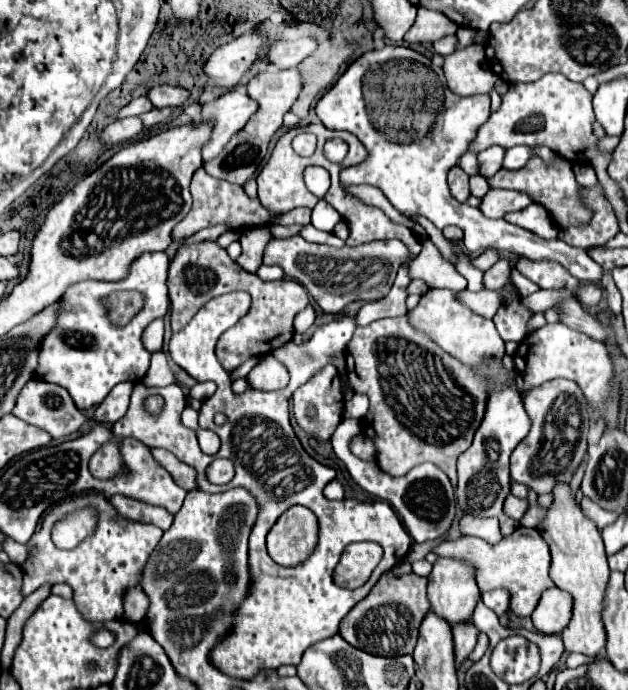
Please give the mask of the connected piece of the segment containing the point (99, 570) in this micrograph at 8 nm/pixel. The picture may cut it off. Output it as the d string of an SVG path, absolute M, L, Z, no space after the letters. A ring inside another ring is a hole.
M96 491L80 493L72 499L56 503L56 507L50 507L44 513L40 531L32 535L30 547L36 549L36 557L28 559L22 565L24 571L24 587L22 593L30 595L44 583L54 585L54 583L68 583L74 587L74 603L80 607L80 615L84 619L92 621L110 621L110 619L122 619L122 597L126 587L138 585L140 583L140 573L142 567L152 553L152 549L158 545L162 537L162 531L158 527L152 527L150 523L128 523L128 519L112 519L112 505L108 503L108 497ZM94 505L100 515L98 515L98 527L96 533L86 537L76 549L72 551L62 551L58 549L52 539L50 531L52 525L60 515L66 515L68 511L76 511L80 507Z

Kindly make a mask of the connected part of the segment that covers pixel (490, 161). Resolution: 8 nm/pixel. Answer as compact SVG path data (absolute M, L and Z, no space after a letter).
M488 147L486 151L480 151L478 153L478 173L482 177L492 177L494 173L498 173L502 169L502 159L504 159L504 149L502 147Z

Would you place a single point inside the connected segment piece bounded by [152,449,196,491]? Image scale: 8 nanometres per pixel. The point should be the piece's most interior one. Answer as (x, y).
(185, 476)

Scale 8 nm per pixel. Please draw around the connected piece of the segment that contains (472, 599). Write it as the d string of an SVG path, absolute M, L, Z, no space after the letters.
M438 557L432 565L432 571L428 575L428 599L432 605L432 611L440 617L444 617L450 625L460 621L470 621L476 601L480 599L478 585L474 581L474 567L468 561L460 561L454 557Z

